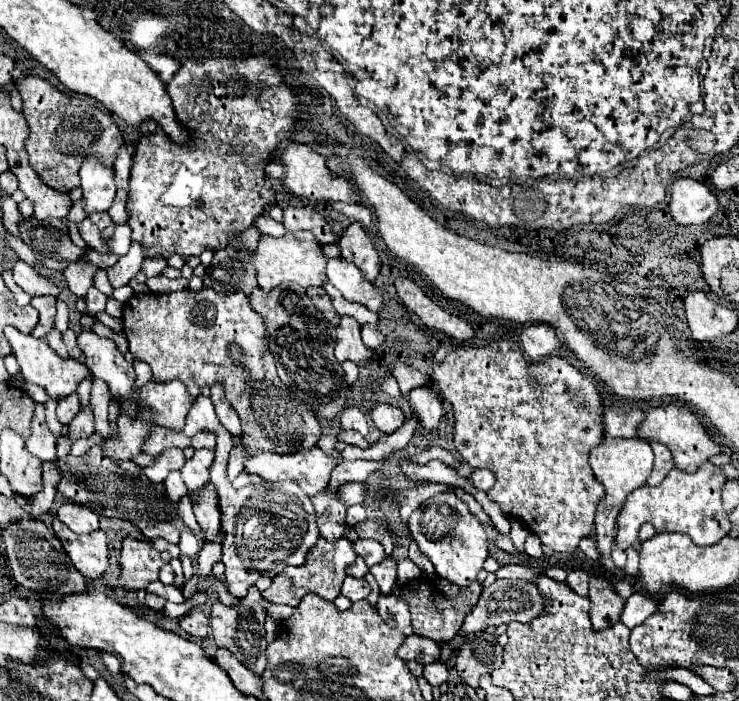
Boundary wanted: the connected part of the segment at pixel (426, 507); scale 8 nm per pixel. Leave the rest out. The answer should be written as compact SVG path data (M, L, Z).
M439 493L427 499L419 509L411 513L411 517L407 519L407 527L421 553L429 557L429 561L435 565L439 577L461 587L475 581L489 555L489 543L485 537L483 523L455 493Z

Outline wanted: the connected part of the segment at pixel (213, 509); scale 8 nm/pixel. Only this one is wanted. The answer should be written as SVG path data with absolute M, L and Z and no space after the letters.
M207 483L203 489L191 491L189 493L193 511L197 517L197 523L207 535L207 541L217 533L221 525L221 509L219 509L219 499L217 499L217 489L213 483Z

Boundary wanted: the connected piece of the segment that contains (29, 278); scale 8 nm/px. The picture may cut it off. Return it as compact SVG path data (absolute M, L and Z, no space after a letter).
M17 261L13 267L13 277L17 281L17 285L29 293L31 297L39 297L39 295L53 295L59 297L61 289L57 287L57 283L51 277L41 275L39 271L35 271L33 267L29 267L23 261Z

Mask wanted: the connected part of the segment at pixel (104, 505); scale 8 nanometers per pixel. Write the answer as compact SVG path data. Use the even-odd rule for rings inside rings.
M93 447L85 457L69 455L67 459L59 459L59 465L63 469L63 477L57 487L57 501L61 503L77 503L93 509L97 515L121 517L139 529L155 527L161 521L173 523L175 519L181 519L177 505L169 505L163 483L151 483L143 473L131 473L117 467L111 459L101 455L99 447Z

